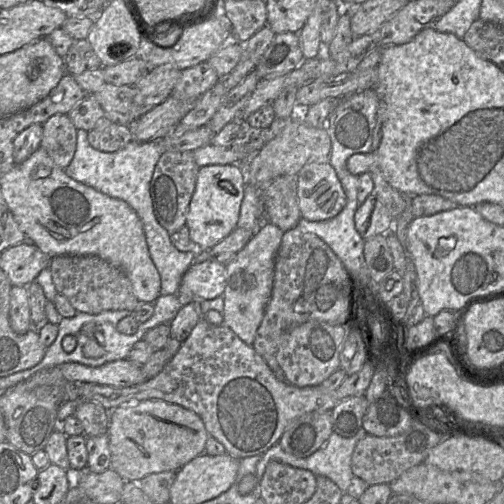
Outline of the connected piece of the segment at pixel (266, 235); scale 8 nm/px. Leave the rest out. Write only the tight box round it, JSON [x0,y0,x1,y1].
[221,221,284,346]

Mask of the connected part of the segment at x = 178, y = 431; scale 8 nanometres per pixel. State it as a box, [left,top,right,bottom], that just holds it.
[109,399,208,483]

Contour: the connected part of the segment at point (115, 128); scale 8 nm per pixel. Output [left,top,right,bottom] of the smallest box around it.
[88,119,132,152]

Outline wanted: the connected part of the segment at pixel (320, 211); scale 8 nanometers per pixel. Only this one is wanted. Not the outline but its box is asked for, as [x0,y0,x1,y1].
[297,162,347,221]

